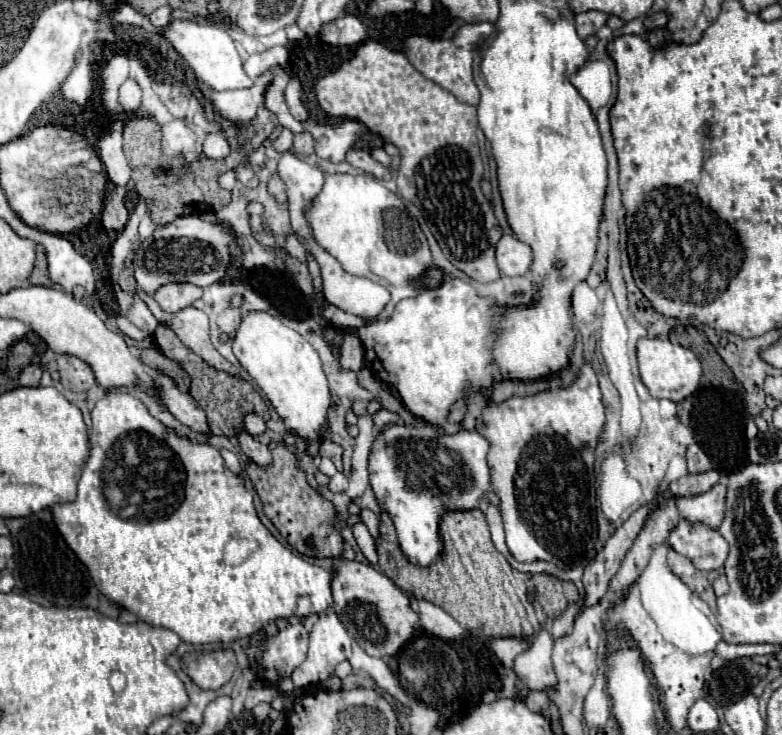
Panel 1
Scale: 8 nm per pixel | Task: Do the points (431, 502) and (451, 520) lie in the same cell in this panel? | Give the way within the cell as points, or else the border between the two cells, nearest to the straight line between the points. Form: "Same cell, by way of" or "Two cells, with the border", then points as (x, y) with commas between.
Two cells, with the border (388, 515), (392, 518), (404, 555), (413, 564), (428, 566), (436, 561), (443, 549), (439, 534), (442, 513), (445, 510), (478, 508)

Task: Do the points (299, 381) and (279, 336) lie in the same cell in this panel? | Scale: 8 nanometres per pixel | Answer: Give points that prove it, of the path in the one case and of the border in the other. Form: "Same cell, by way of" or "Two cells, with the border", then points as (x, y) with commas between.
Same cell, by way of (285, 362)

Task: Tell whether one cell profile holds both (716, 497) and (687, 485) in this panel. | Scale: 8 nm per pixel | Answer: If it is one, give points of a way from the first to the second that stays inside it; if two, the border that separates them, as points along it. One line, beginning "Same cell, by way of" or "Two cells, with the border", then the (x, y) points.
Two cells, with the border (677, 498), (696, 496), (697, 494), (705, 493), (705, 490), (710, 490), (717, 482), (721, 482), (723, 480)

